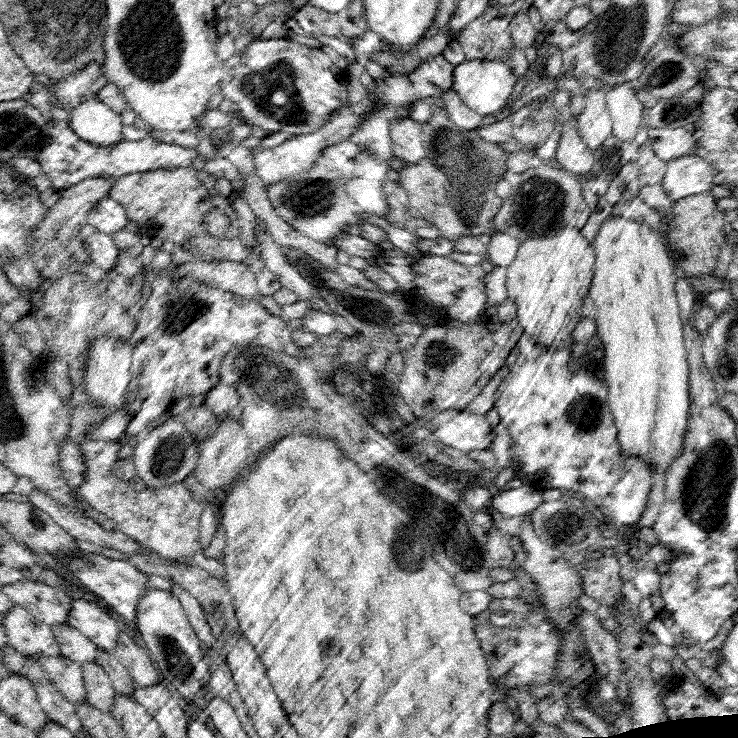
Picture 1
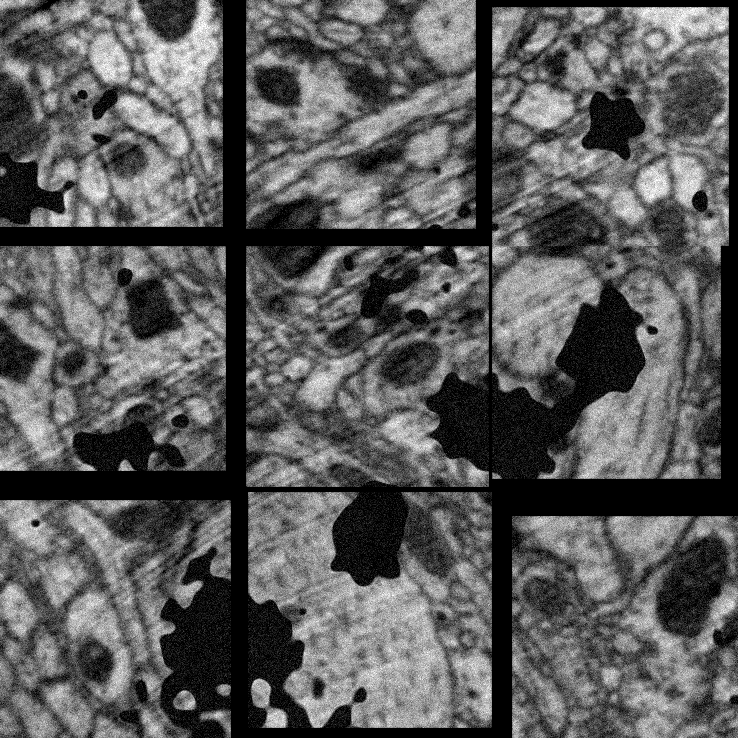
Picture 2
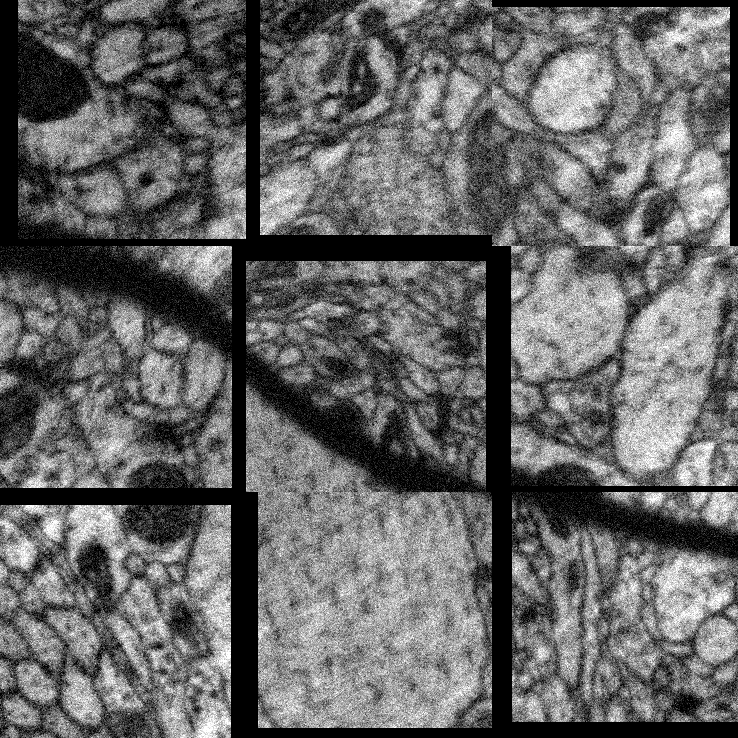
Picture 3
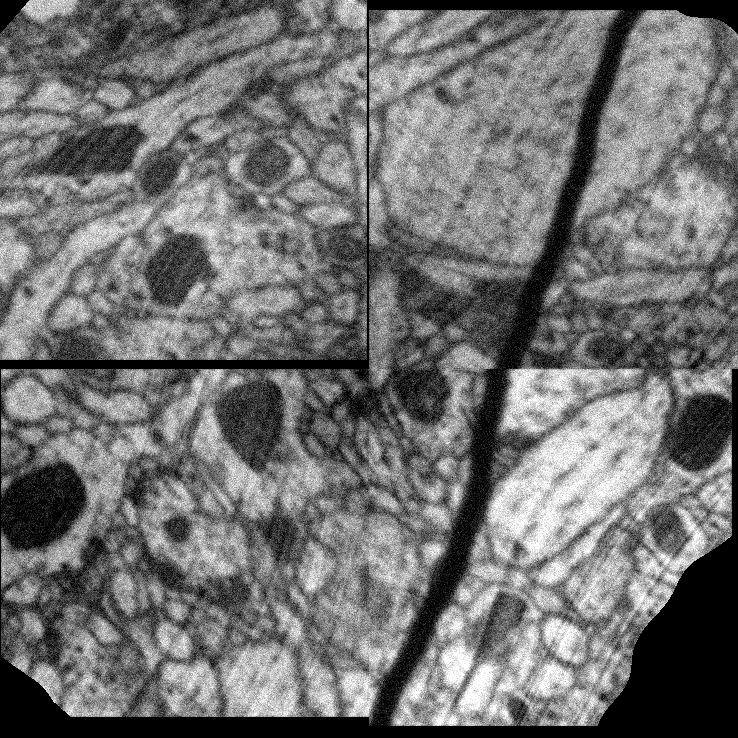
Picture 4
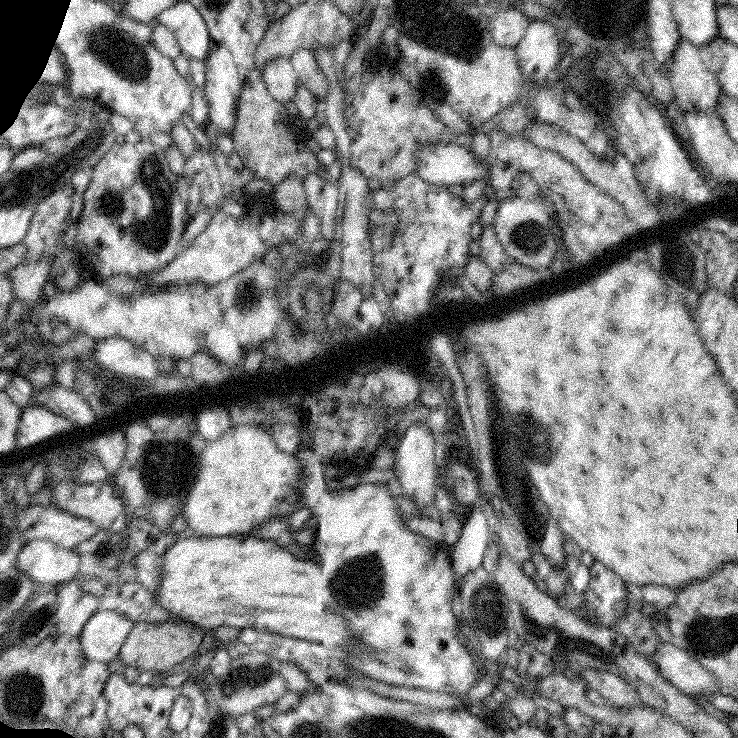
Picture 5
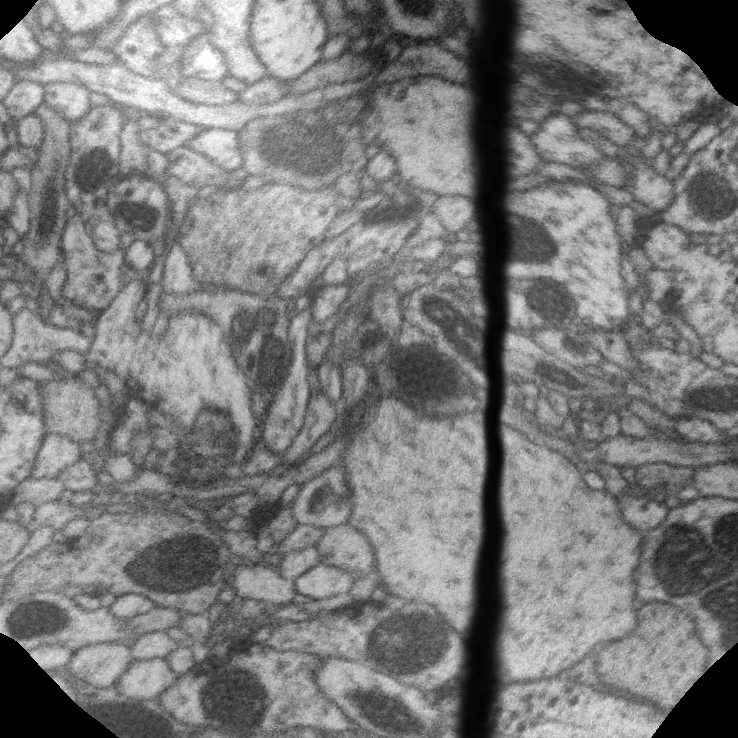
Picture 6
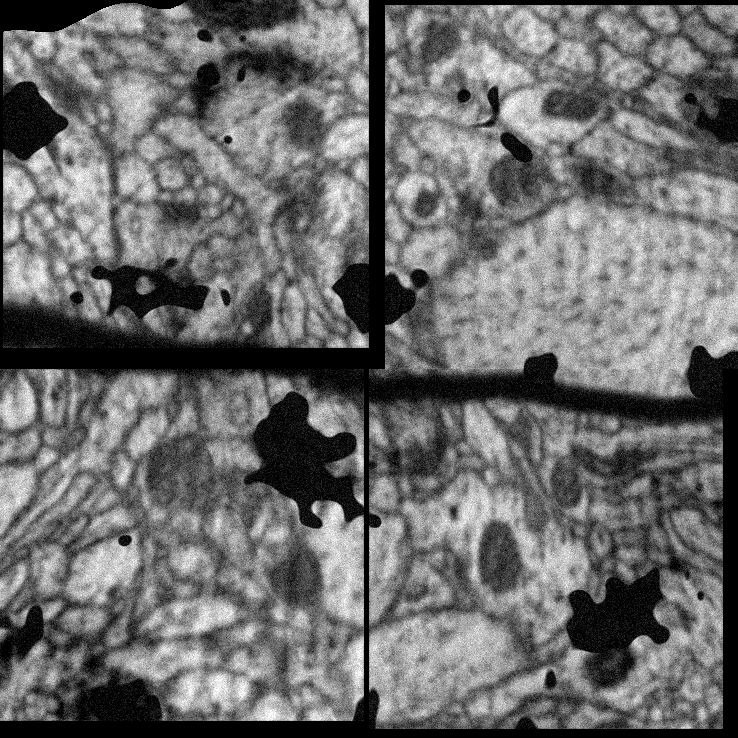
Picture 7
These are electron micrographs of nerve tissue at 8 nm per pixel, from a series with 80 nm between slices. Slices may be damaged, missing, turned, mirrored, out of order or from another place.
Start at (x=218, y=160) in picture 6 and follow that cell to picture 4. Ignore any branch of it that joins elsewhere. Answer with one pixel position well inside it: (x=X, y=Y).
(x=317, y=562)

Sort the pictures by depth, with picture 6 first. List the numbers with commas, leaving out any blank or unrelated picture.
6, 3, 7, 5, 1, 2, 4

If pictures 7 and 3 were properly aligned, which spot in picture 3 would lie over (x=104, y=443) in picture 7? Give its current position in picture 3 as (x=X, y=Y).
(x=458, y=53)

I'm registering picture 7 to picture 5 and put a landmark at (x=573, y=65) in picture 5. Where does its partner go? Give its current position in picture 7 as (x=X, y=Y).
(x=413, y=34)

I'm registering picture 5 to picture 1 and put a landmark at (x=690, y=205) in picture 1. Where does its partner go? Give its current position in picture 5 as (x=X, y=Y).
(x=141, y=639)

